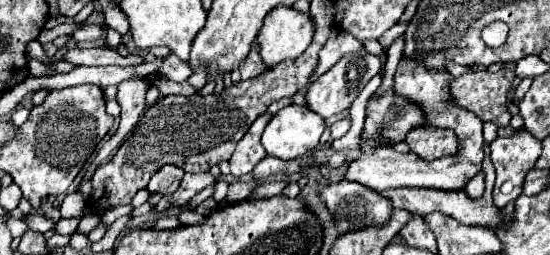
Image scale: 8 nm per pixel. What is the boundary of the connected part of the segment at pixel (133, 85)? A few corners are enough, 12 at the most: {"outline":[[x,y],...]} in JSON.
{"outline":[[143,79],[117,85],[121,123],[99,150],[83,177],[80,191],[91,195],[91,180],[103,160],[121,145],[145,111]]}

